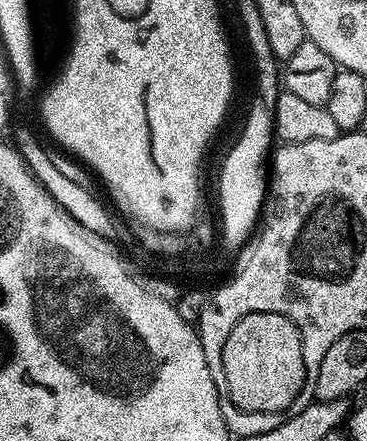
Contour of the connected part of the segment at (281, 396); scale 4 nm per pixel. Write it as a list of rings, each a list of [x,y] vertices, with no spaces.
[[[280,313],[248,314],[236,322],[225,346],[236,348],[238,370],[234,370],[234,388],[232,382],[228,382],[228,392],[238,410],[260,411],[262,414],[287,411],[306,379],[303,342],[292,320]]]

